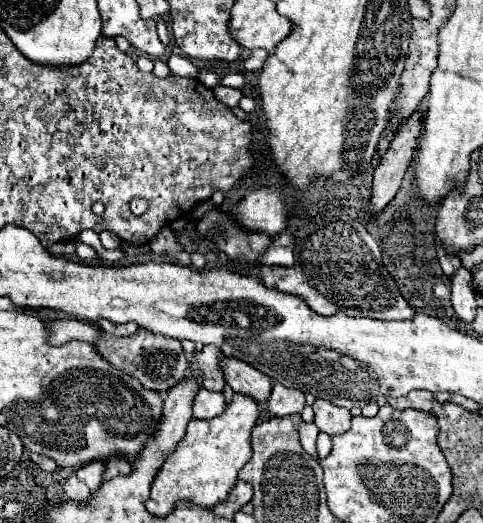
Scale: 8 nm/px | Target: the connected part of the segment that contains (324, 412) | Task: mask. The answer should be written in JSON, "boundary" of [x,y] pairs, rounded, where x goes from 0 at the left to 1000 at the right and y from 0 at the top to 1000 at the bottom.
{"boundary":[[[656,765],[656,772],[648,772],[648,784],[652,784],[652,811],[665,826],[681,834],[718,826],[727,811],[727,788],[718,780],[702,780],[669,765]]]}

